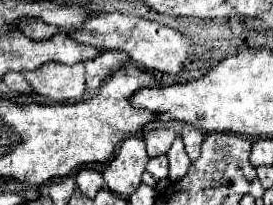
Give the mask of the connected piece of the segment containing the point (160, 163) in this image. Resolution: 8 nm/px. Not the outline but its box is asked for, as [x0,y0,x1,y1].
[147,155,169,181]

